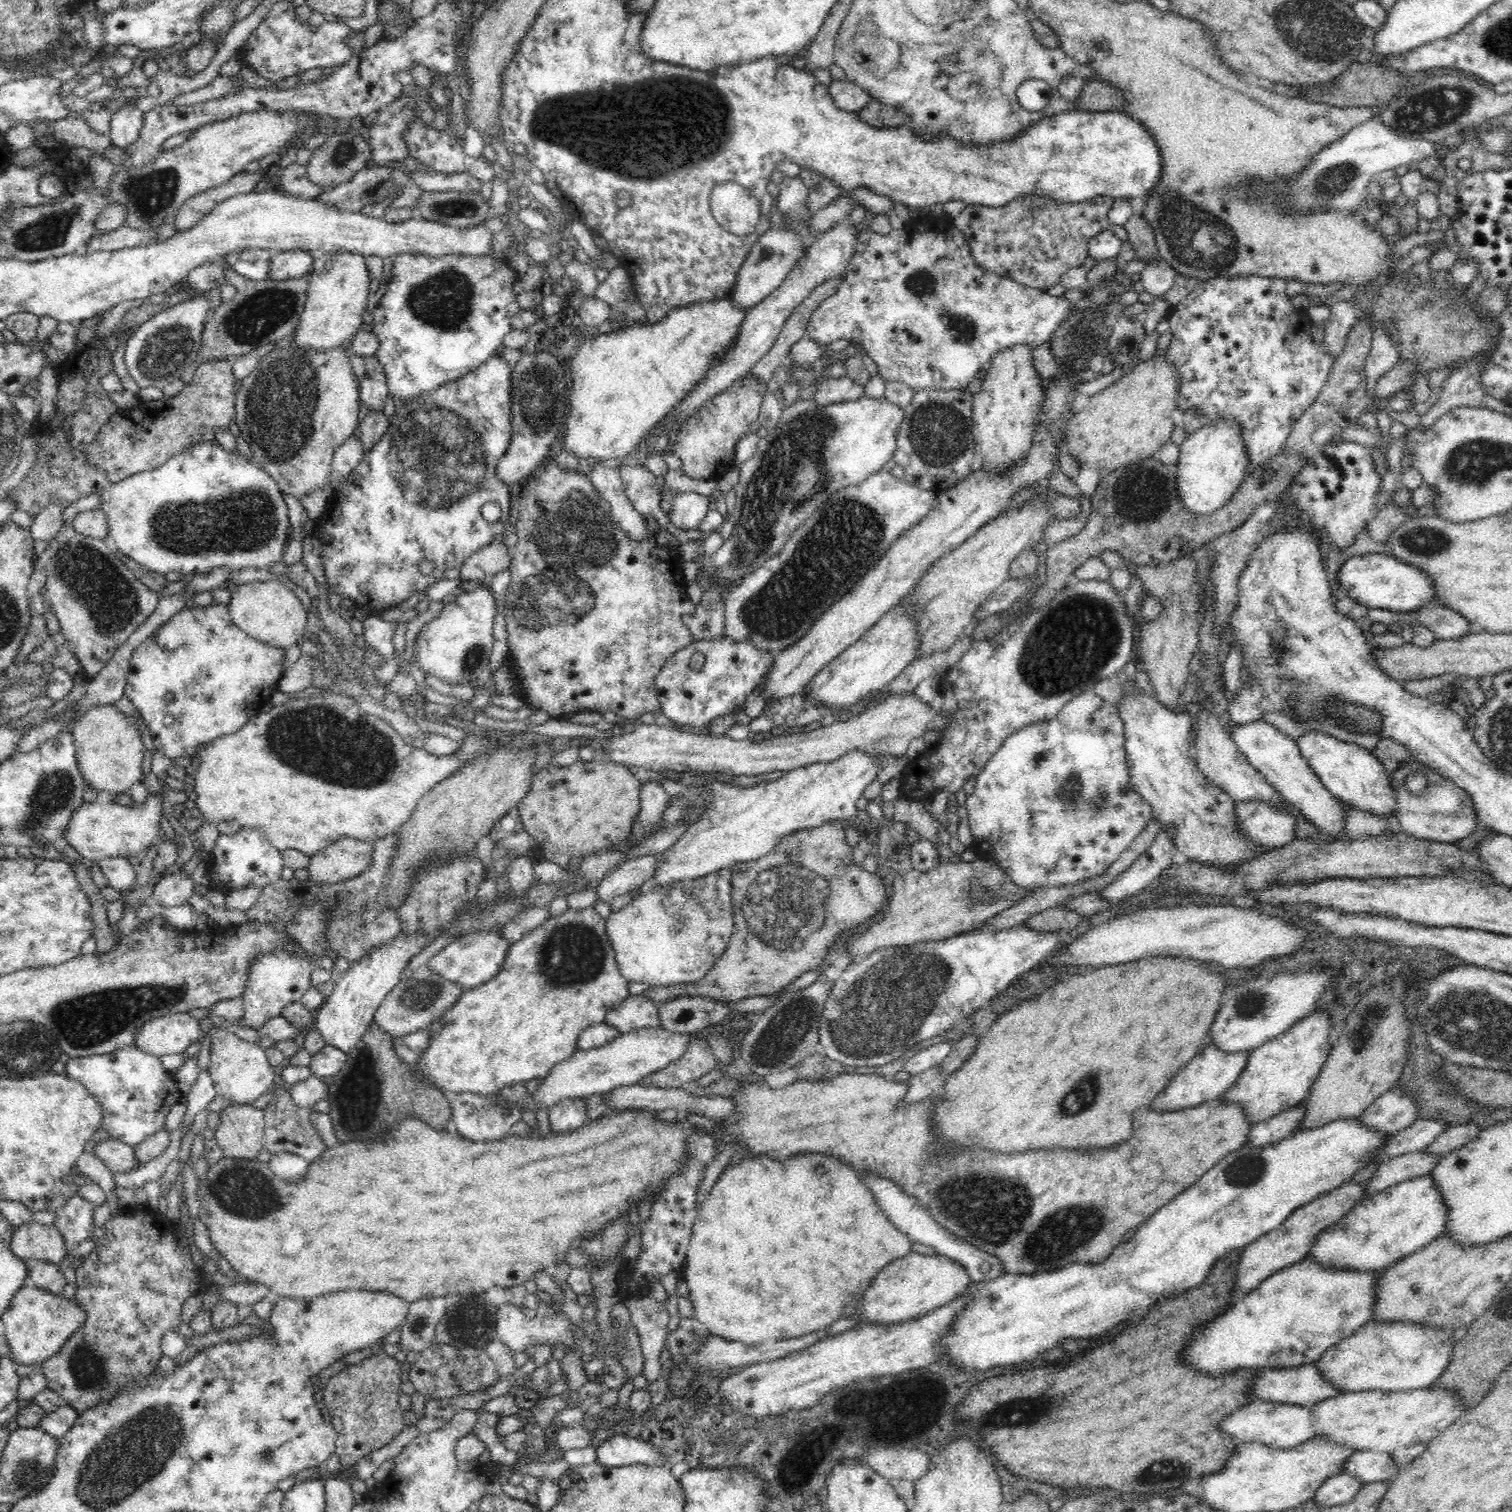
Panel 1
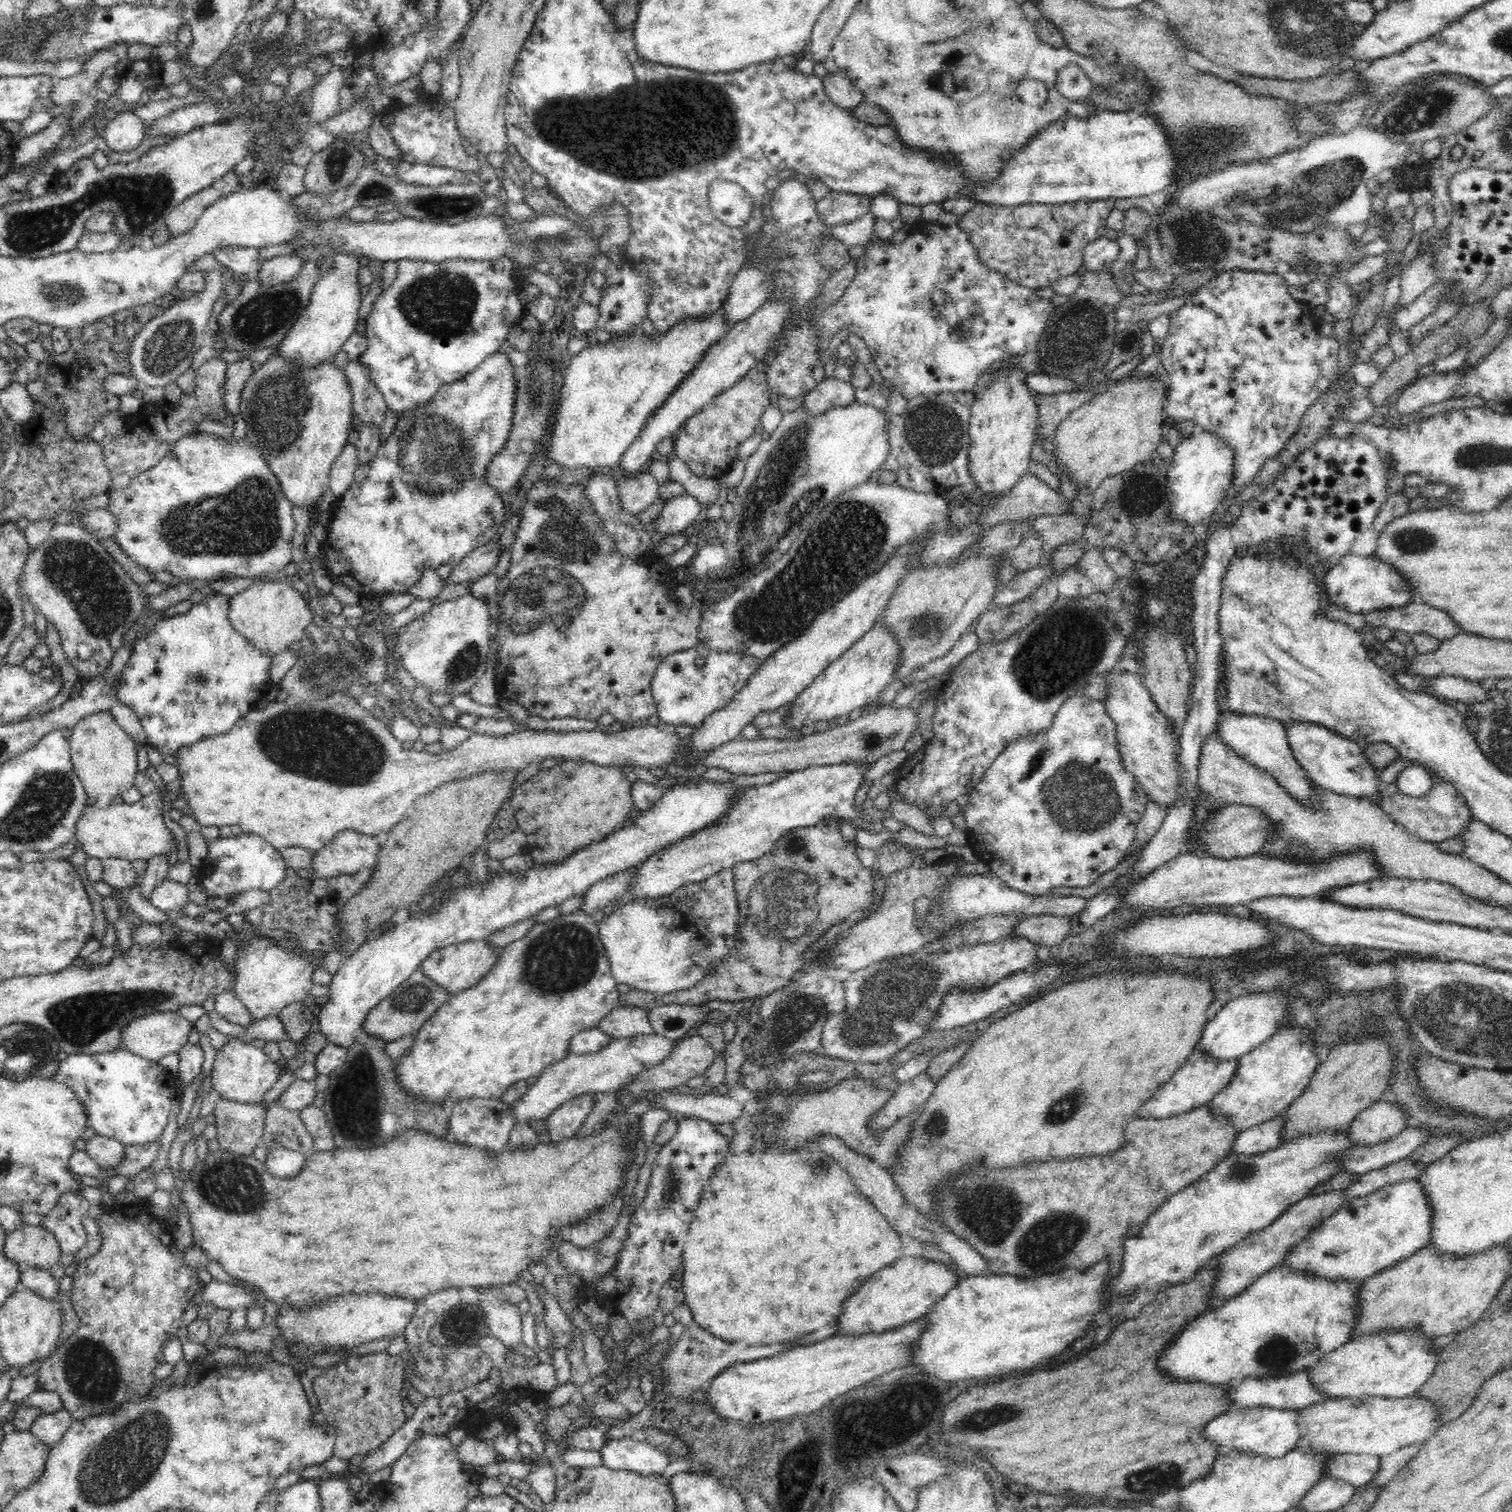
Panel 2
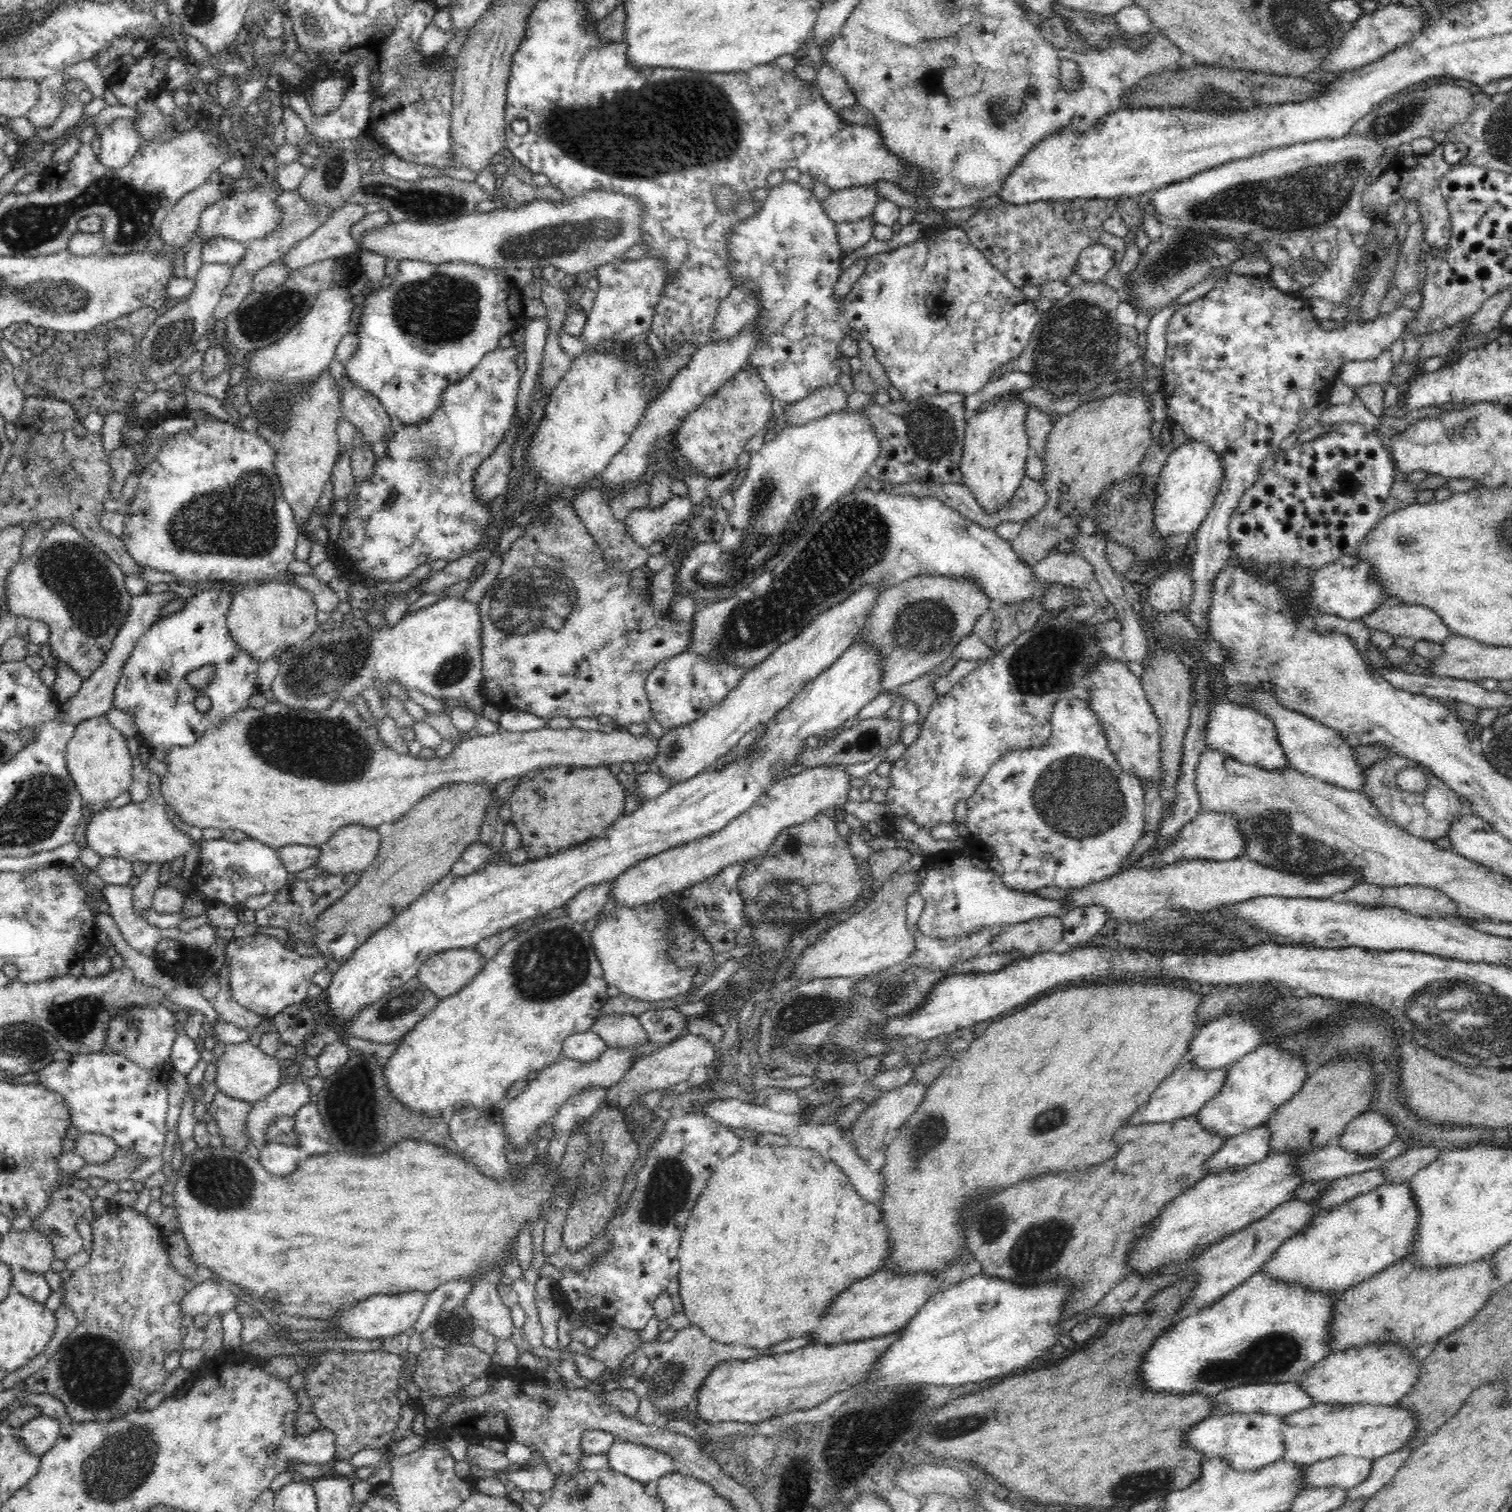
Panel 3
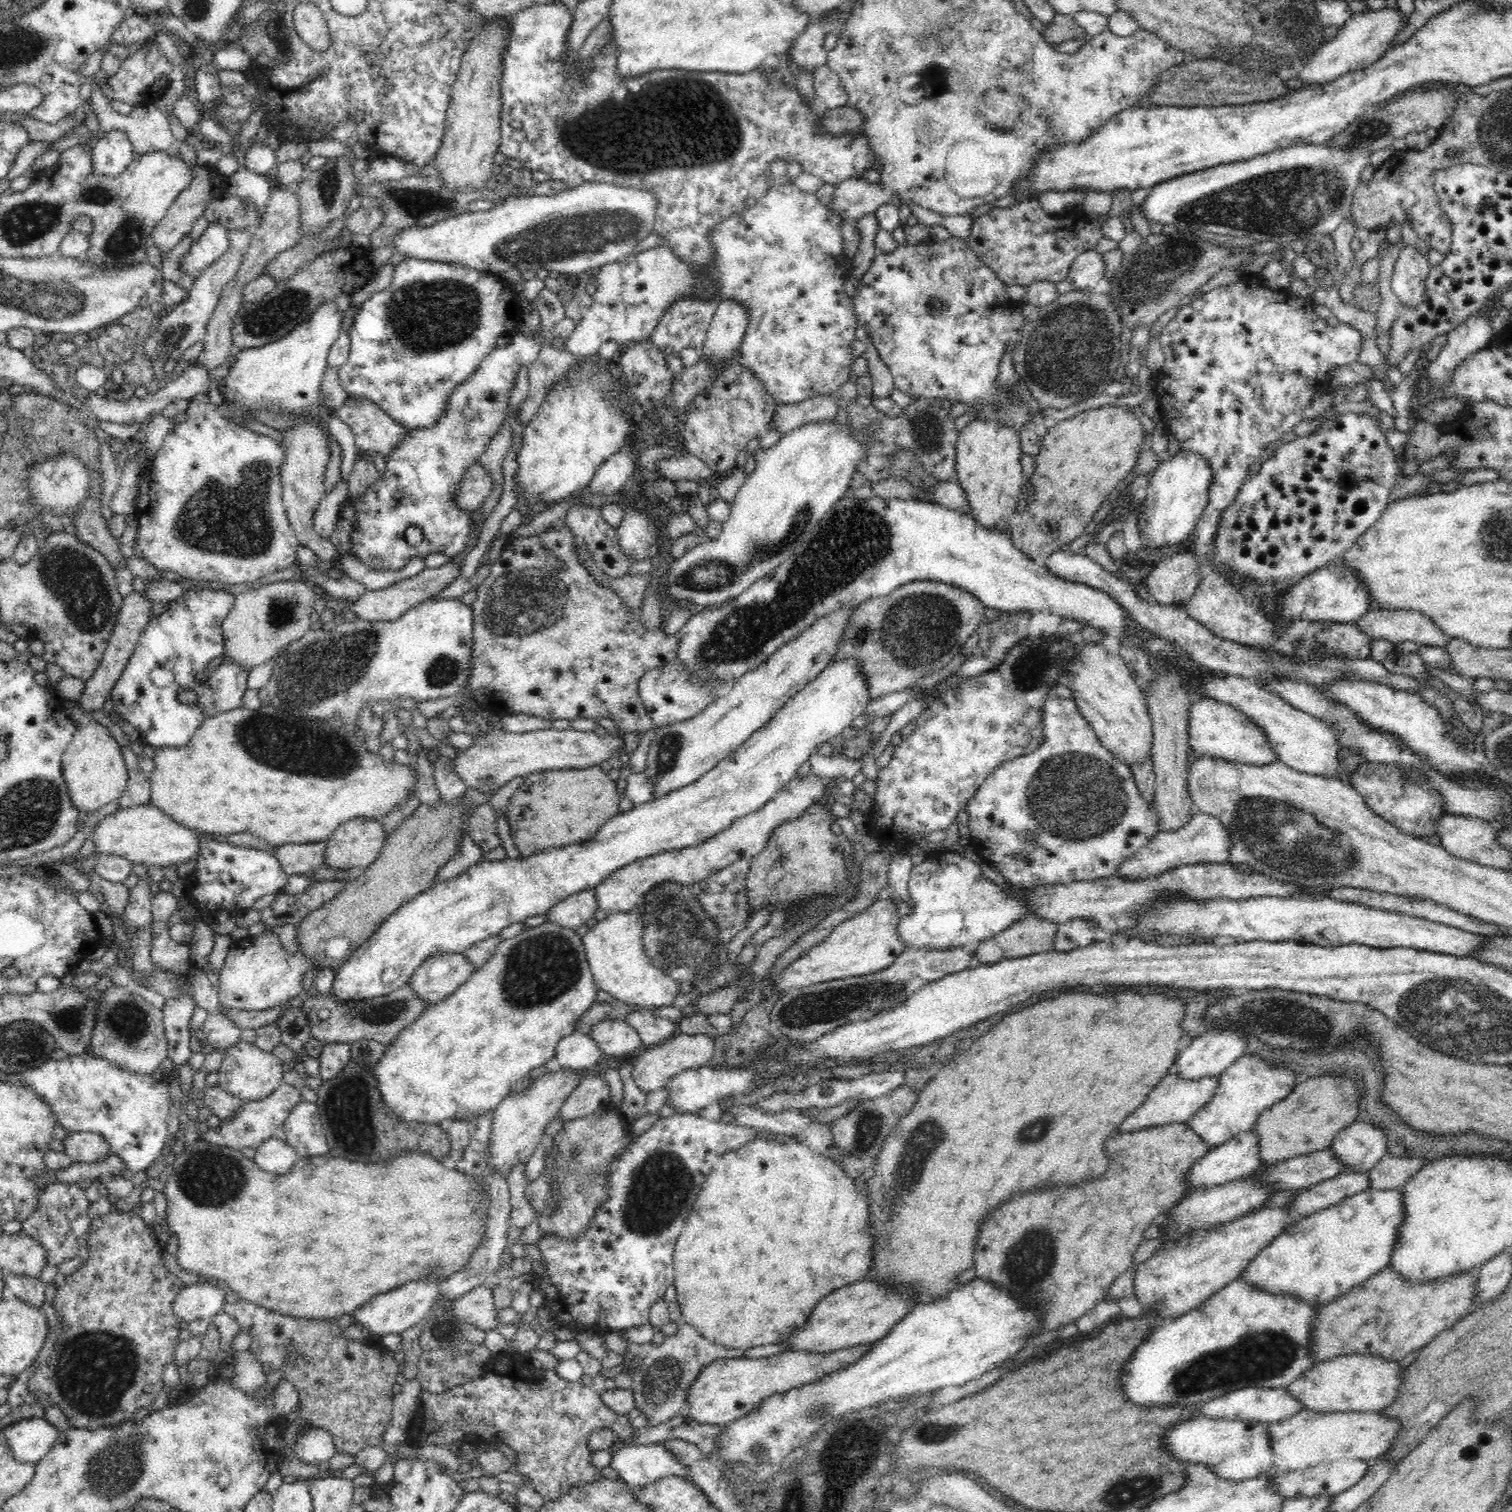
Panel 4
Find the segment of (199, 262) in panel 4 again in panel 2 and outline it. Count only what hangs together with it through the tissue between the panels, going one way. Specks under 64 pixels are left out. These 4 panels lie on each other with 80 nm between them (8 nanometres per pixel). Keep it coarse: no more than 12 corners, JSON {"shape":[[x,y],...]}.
{"shape":[[220,248],[214,259],[226,269],[257,281],[258,249]]}

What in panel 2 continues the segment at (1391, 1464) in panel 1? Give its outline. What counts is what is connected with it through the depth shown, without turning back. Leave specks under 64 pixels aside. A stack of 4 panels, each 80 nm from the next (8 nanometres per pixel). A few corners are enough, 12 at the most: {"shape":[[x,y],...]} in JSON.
{"shape":[[1335,1454],[1323,1478],[1368,1486],[1380,1456]]}

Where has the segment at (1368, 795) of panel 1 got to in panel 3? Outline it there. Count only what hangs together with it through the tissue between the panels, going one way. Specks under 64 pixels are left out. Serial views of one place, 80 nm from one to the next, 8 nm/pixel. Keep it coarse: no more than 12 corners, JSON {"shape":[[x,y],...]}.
{"shape":[[1250,685],[1297,772],[1361,792],[1364,772],[1337,731]]}

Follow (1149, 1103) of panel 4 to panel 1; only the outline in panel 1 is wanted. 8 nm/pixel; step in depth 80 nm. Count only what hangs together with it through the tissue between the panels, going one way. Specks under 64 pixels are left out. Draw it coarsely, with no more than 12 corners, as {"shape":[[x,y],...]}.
{"shape":[[1200,1048],[1152,1100],[1176,1112],[1219,1099],[1249,1051]]}

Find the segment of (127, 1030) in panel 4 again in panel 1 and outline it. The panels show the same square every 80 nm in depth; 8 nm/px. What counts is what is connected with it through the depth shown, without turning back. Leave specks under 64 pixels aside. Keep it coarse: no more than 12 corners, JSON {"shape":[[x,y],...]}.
{"shape":[[187,1013],[156,1018],[133,1046],[154,1056],[182,1054],[201,1040]]}

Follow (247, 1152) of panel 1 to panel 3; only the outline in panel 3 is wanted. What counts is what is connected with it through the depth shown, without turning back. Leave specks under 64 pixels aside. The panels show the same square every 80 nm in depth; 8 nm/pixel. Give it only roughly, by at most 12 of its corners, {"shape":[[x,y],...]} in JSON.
{"shape":[[218,1090],[207,1112],[223,1146],[246,1152],[251,1103]]}

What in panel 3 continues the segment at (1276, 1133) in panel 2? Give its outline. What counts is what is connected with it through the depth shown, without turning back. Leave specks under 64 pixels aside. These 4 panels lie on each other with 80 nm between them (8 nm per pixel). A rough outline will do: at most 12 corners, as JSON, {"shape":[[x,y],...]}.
{"shape":[[1269,1128],[1225,1140],[1207,1174],[1246,1168],[1269,1155]]}

